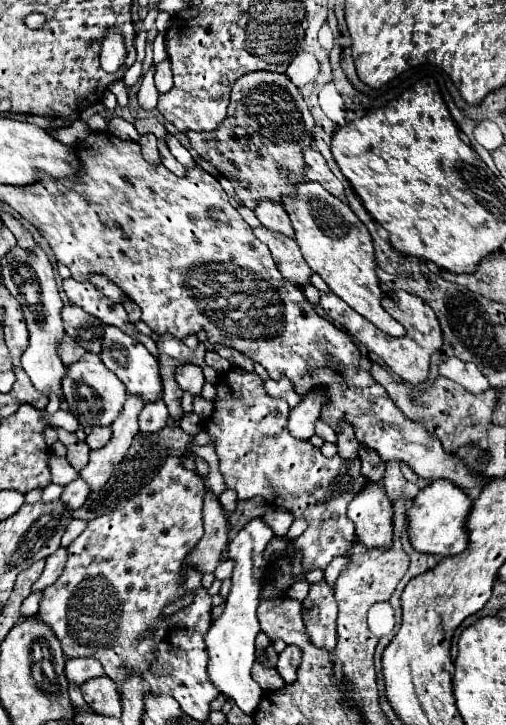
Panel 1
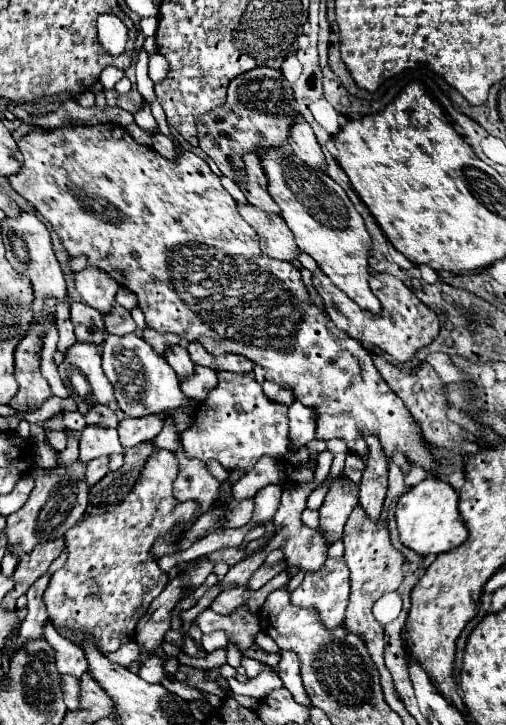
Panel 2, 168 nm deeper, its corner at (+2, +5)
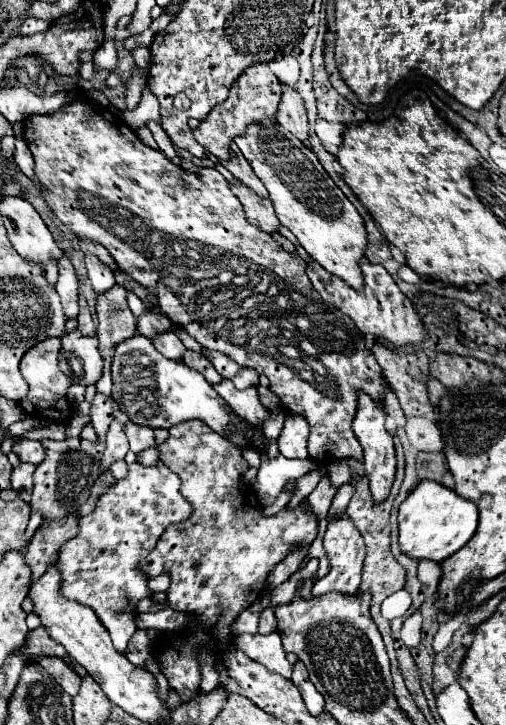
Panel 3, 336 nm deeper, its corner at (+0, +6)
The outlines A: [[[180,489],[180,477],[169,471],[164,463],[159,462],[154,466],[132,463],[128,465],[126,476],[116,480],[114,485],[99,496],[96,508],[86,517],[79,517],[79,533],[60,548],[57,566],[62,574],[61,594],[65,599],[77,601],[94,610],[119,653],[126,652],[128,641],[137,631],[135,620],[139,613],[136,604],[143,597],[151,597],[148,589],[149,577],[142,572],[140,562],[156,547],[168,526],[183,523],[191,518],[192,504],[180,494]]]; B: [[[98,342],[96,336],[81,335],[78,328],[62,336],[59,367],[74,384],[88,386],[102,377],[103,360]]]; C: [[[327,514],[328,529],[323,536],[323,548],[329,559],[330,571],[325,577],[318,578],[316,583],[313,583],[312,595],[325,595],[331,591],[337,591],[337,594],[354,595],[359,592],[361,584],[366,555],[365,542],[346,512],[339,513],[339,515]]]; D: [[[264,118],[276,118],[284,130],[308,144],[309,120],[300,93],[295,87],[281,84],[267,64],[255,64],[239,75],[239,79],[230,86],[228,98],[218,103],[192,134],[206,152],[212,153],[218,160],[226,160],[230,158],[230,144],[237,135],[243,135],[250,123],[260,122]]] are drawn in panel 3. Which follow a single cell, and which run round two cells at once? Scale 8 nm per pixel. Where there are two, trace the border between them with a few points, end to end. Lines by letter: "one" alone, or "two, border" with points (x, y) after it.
A: one
B: one
C: one
D: two, border (282, 84), (275, 112), (276, 117)

